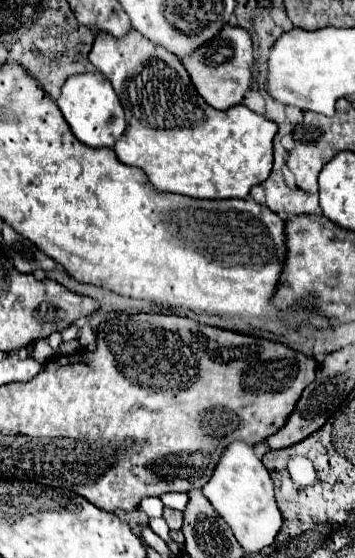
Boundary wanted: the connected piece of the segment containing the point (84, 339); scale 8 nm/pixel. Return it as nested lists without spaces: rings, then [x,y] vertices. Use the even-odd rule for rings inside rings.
[[[85,324],[80,329],[78,342],[80,344],[80,347],[84,350],[94,351],[96,349],[95,332],[92,330],[92,328],[88,324]]]

